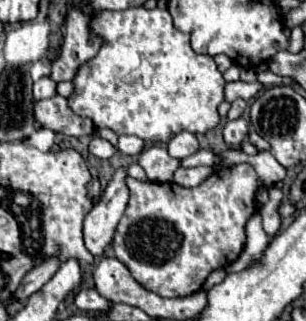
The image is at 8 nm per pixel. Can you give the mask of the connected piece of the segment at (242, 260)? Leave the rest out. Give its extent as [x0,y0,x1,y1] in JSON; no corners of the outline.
[225,211,271,273]

